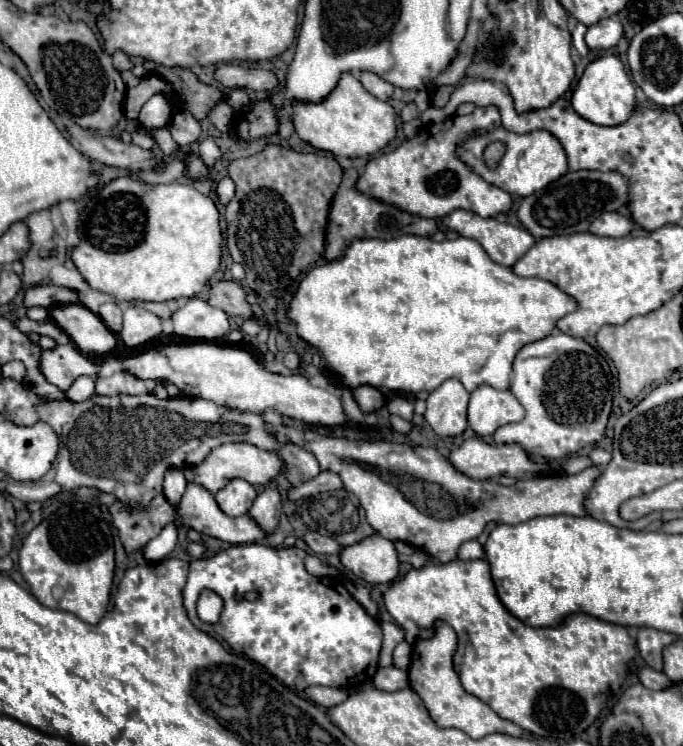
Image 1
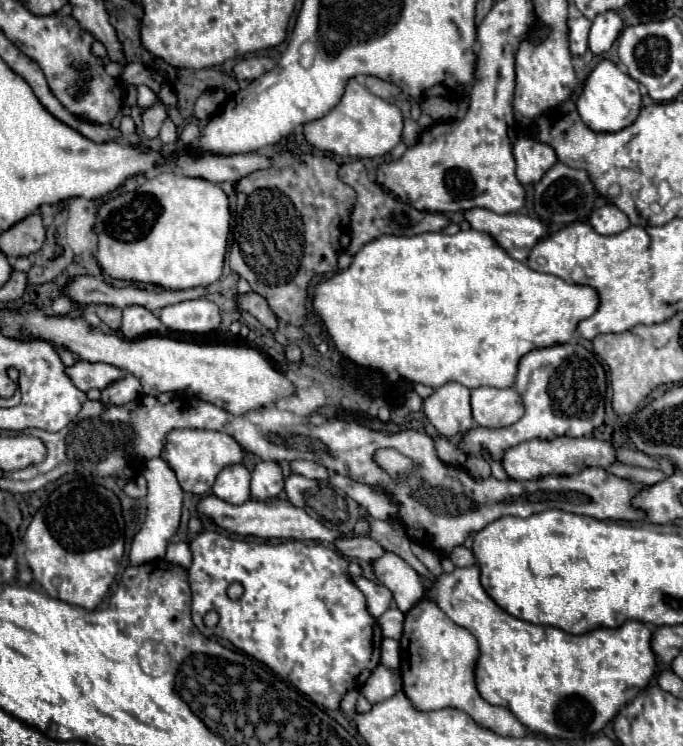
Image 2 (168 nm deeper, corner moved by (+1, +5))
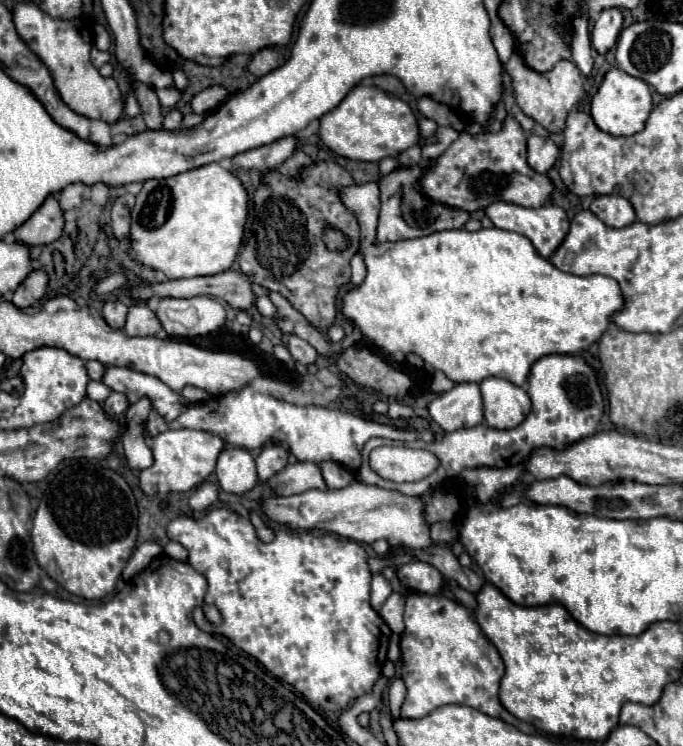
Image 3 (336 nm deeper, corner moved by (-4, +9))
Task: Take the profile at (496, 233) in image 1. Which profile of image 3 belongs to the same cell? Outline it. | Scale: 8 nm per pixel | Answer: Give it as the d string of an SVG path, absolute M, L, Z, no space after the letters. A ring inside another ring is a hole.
M497 201L497 203L491 203L491 205L485 207L485 215L493 221L495 227L525 235L533 243L535 251L541 257L549 257L559 247L559 243L565 239L565 235L569 231L569 219L567 219L565 211L561 207L555 207L555 205L545 205L545 207L539 207L539 209L527 209L527 207L521 207L521 205Z

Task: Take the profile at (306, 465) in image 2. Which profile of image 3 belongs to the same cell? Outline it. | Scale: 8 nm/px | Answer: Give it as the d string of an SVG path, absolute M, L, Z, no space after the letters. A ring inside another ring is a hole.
M323 461L319 467L321 467L321 473L323 473L325 483L331 489L343 489L343 487L351 485L353 479L355 479L355 475L349 469L345 469L343 465L339 465L335 461Z

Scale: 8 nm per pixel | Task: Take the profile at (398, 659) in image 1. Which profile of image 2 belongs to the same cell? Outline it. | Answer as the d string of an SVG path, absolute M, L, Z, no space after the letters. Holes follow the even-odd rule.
M384 639L382 641L382 657L380 663L388 669L398 669L400 665L400 653L398 653L398 641L396 639Z

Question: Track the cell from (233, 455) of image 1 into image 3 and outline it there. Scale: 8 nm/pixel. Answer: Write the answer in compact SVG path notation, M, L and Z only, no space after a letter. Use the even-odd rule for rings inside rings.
M169 429L165 433L159 433L157 437L153 437L155 463L149 469L143 469L139 475L141 491L147 495L167 495L173 491L189 491L203 485L215 471L215 461L223 449L225 441L221 437L215 437L215 433L197 429Z

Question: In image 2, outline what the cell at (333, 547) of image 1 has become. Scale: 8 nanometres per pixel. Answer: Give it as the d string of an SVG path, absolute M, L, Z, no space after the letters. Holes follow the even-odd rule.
M372 537L342 539L342 541L336 541L334 545L344 557L366 561L366 563L374 563L376 559L380 559L386 553L386 549L378 541L374 541Z

